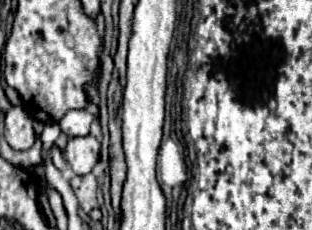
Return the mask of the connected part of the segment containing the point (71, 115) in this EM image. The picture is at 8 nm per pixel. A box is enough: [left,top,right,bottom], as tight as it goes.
[58,108,94,136]

